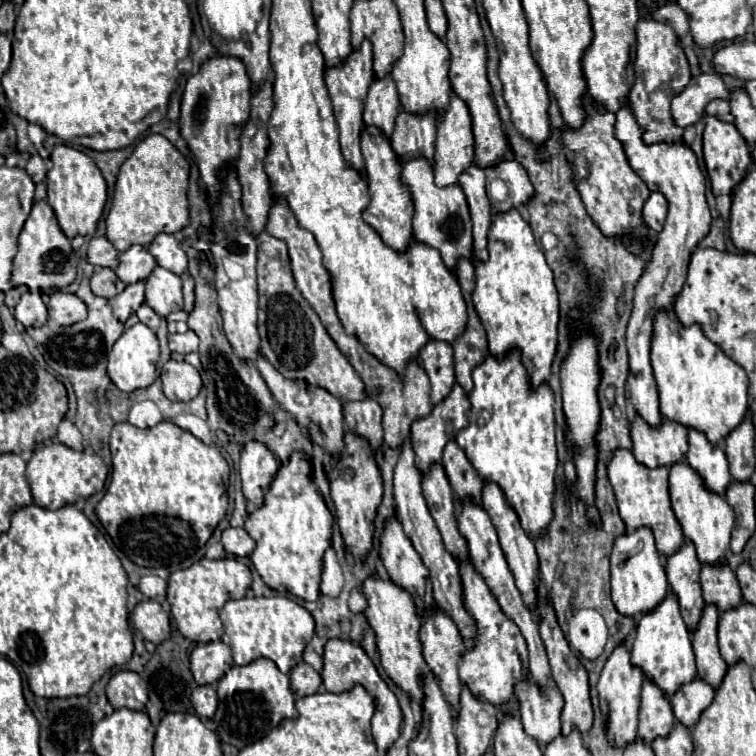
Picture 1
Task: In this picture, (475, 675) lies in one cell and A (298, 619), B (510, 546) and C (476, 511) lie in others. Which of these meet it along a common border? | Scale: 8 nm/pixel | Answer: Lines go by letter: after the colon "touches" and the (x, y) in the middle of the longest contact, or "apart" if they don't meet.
A: apart
B: apart
C: touches (504, 612)

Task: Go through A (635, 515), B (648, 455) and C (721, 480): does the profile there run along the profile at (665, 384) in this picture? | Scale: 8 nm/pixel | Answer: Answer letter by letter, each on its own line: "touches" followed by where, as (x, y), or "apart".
A: apart
B: touches (676, 422)
C: touches (705, 436)

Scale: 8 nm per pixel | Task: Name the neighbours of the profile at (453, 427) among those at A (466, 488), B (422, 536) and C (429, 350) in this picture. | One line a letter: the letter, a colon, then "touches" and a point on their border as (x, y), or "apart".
A: touches (444, 447)
B: touches (414, 455)
C: touches (446, 395)

